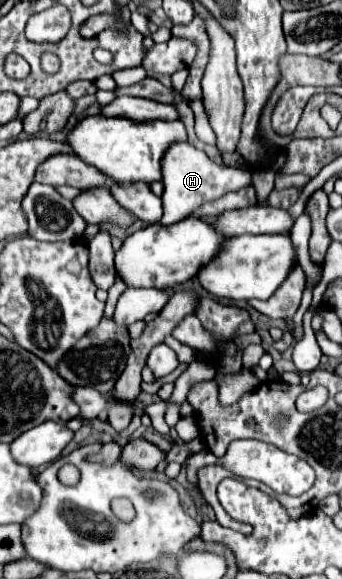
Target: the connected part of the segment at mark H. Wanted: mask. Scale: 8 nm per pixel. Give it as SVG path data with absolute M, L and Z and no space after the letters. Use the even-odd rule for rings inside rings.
M179 141L171 145L171 149L167 149L167 153L163 155L161 183L165 185L161 225L171 225L185 219L191 211L195 211L205 201L213 201L229 191L237 191L245 185L251 185L251 173L237 167L219 167L205 155L205 151L195 149L191 143Z

